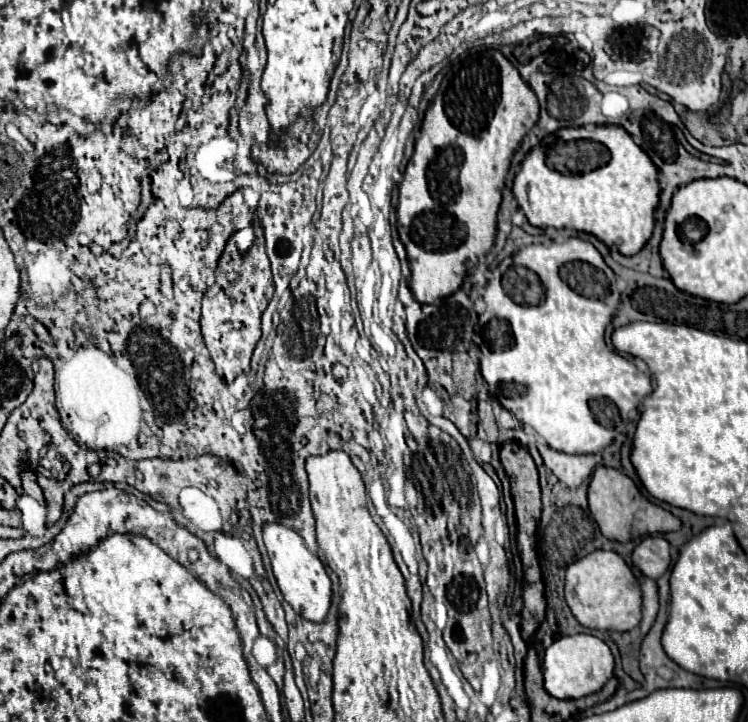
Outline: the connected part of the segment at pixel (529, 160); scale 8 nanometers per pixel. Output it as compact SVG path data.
M618 125L598 127L570 127L542 139L522 161L514 177L512 193L524 211L530 225L546 229L572 229L598 237L610 251L622 255L636 255L652 235L654 209L658 205L658 169L650 157L632 141L632 137Z

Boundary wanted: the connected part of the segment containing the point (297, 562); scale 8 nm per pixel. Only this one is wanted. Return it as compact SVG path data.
M266 523L262 527L264 545L268 549L268 557L272 563L272 573L278 581L278 587L284 595L284 599L292 605L292 609L302 615L308 621L324 621L328 607L330 607L330 595L332 595L332 583L330 577L322 565L322 561L310 553L302 537L298 533L282 523Z

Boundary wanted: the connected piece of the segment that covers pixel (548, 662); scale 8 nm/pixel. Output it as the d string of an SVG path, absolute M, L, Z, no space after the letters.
M586 633L568 635L554 641L544 653L542 659L544 689L556 699L580 699L600 691L602 685L612 677L612 669L614 669L614 657L604 641Z

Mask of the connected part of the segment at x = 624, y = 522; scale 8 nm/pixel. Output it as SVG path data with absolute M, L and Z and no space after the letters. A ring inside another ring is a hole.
M608 467L594 469L588 485L588 509L594 521L598 523L602 535L612 541L636 541L644 535L664 535L680 529L680 521L672 513L650 503L632 483L632 479L618 469Z

